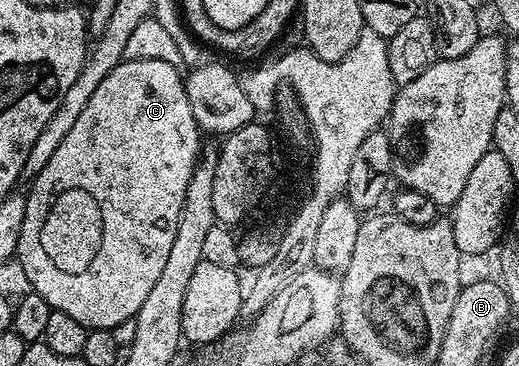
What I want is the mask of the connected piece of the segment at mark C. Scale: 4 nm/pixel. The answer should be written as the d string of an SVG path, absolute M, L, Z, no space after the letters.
M131 58L122 60L109 73L107 80L95 88L95 96L87 100L87 108L83 108L79 120L75 120L71 132L63 139L63 144L55 148L51 160L43 167L43 172L34 178L25 194L27 212L23 212L23 232L19 232L16 261L21 261L21 270L30 282L32 293L43 296L53 310L67 312L74 320L79 320L86 330L112 330L128 323L137 317L139 308L143 308L143 300L147 300L155 280L167 265L167 255L171 252L171 244L175 240L175 228L179 228L179 216L183 212L183 196L187 196L187 184L191 184L191 172L195 168L203 145L203 134L199 129L195 116L191 112L191 104L187 100L185 79L182 71L158 58Z

